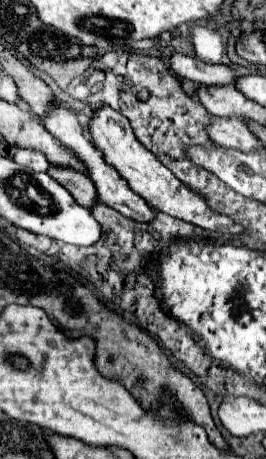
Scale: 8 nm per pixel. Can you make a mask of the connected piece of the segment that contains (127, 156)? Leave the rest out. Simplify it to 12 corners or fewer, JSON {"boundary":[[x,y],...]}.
{"boundary":[[108,104],[90,142],[152,208],[200,228],[244,230],[212,212]]}

